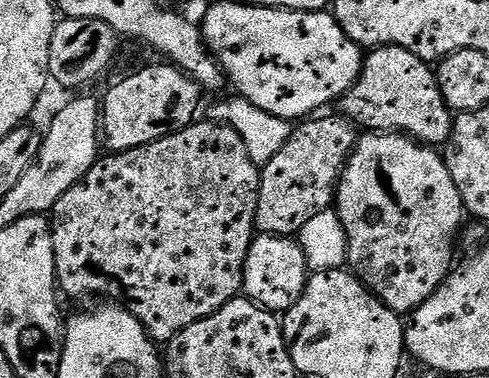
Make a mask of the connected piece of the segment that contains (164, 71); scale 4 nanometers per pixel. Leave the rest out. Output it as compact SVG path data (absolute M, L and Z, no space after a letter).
M162 64L163 66L143 66L140 70L135 70L132 74L127 74L124 76L120 82L115 82L107 90L107 95L102 95L101 98L101 138L105 143L106 149L108 151L120 154L126 150L132 150L133 148L141 148L142 146L148 146L150 142L156 142L161 140L165 136L170 134L175 134L179 130L184 130L187 126L191 125L192 122L196 121L200 117L199 105L203 102L203 97L205 97L205 91L203 87L199 86L187 75L183 70L180 70L178 66L174 64Z

